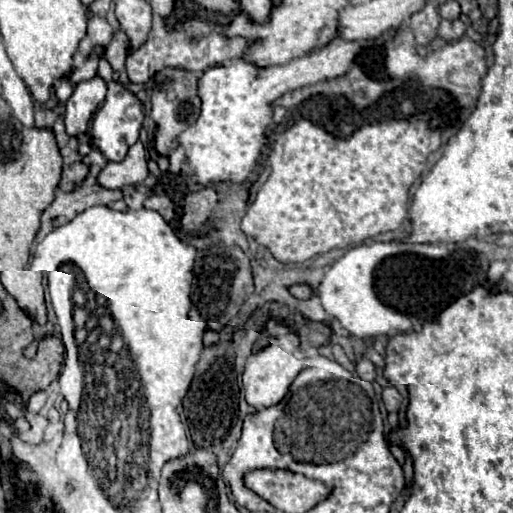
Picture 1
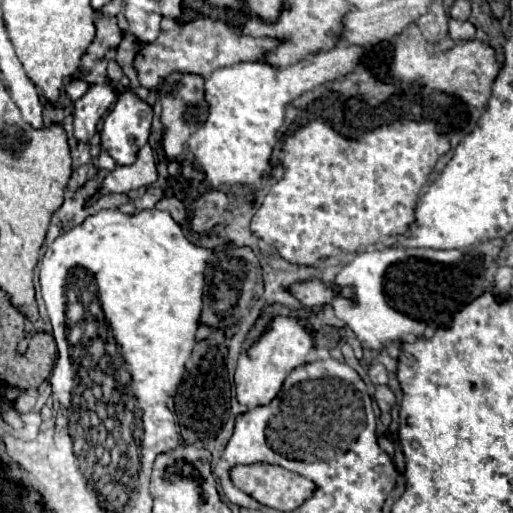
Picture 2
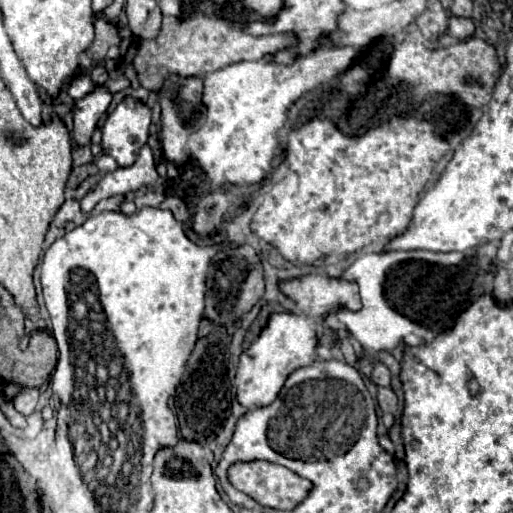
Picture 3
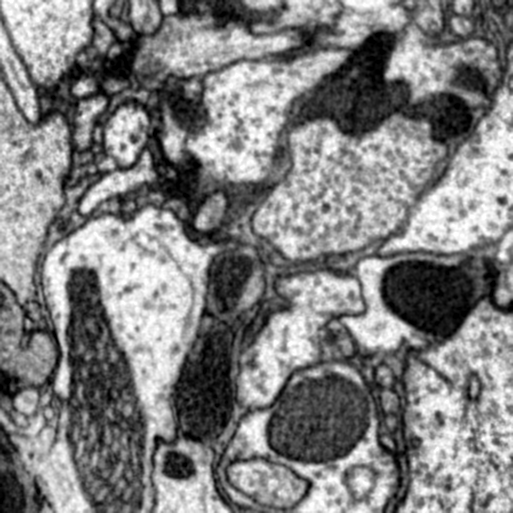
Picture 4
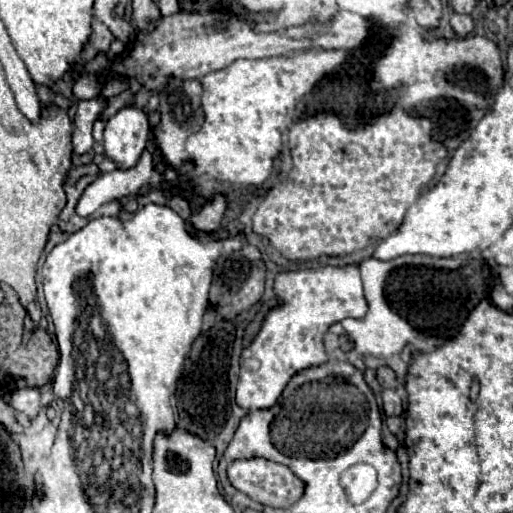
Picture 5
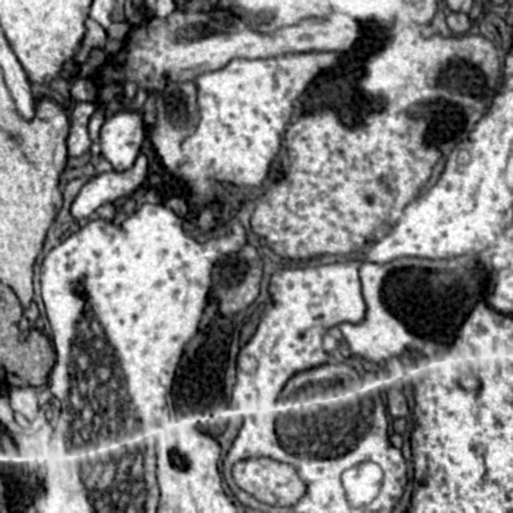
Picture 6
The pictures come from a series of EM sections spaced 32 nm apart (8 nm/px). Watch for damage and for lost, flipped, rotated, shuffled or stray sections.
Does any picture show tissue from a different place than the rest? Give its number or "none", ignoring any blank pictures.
none

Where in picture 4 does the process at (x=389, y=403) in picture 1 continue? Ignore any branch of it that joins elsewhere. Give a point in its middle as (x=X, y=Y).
(x=390, y=402)

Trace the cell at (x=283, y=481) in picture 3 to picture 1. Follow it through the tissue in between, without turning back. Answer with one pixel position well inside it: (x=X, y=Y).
(x=283, y=489)

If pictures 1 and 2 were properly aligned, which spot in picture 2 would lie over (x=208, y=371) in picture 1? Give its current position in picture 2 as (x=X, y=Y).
(x=199, y=369)

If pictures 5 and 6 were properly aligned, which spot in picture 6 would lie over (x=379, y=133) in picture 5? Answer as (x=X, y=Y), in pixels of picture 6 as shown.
(x=375, y=133)

